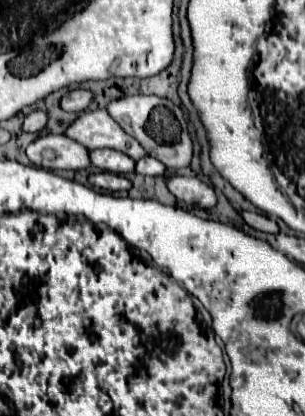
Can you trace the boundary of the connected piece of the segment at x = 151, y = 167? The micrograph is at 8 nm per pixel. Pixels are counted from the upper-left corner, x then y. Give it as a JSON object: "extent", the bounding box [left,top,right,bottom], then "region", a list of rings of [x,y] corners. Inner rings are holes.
{"extent":[134,155,166,175],"region":[[[146,155],[146,157],[136,161],[136,169],[134,171],[140,173],[140,175],[164,175],[166,167],[162,167],[162,163],[158,159]]]}

